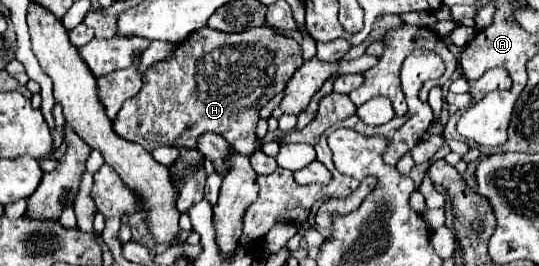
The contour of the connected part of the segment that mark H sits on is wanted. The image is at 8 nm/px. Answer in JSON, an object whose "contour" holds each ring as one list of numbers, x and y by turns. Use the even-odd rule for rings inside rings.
{"contour":[[267,25,253,27,241,33,223,33,205,27,181,41,171,59,153,63,145,69,141,91,125,101,125,105,117,113,117,121,113,121,113,131,127,141,139,143,149,153,161,145,195,149,197,139,203,133,217,133,225,141,229,141,229,145,237,153,251,155,259,145,259,141,255,139,259,109,271,99,271,91,281,91,281,87,287,85,287,75,293,75,302,65,299,43]]}

